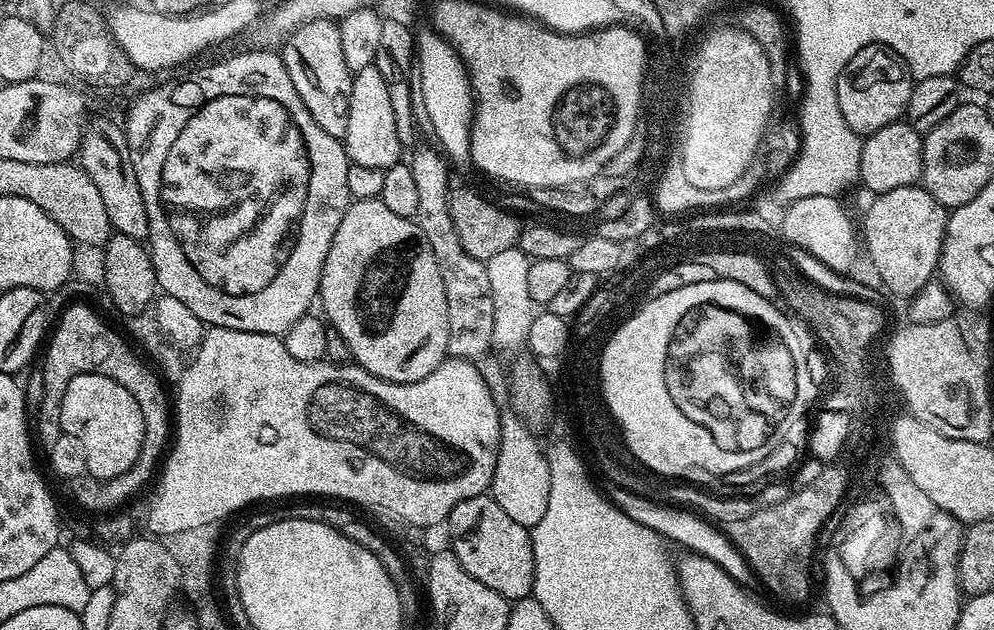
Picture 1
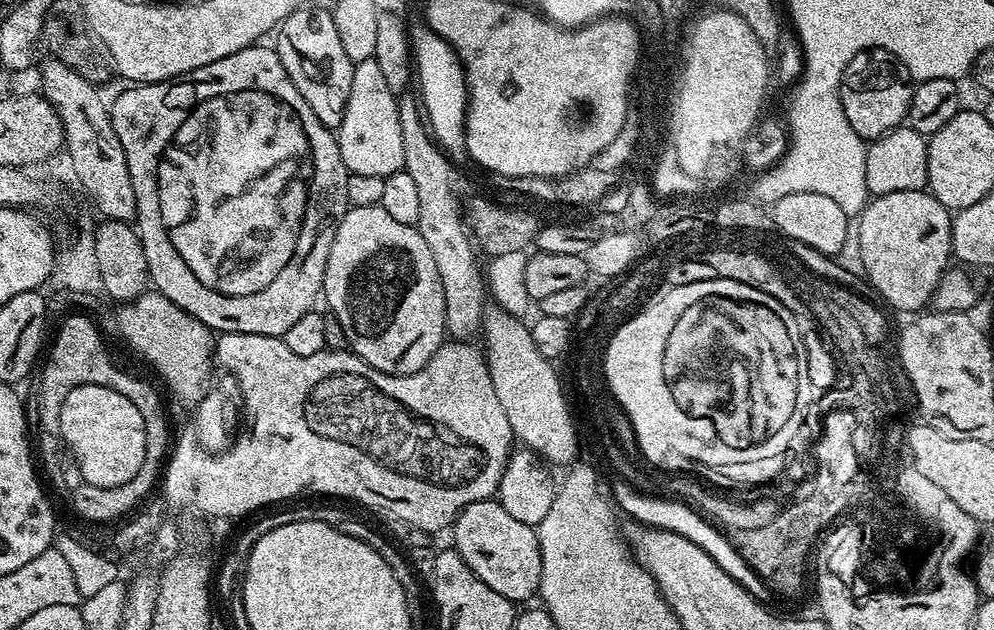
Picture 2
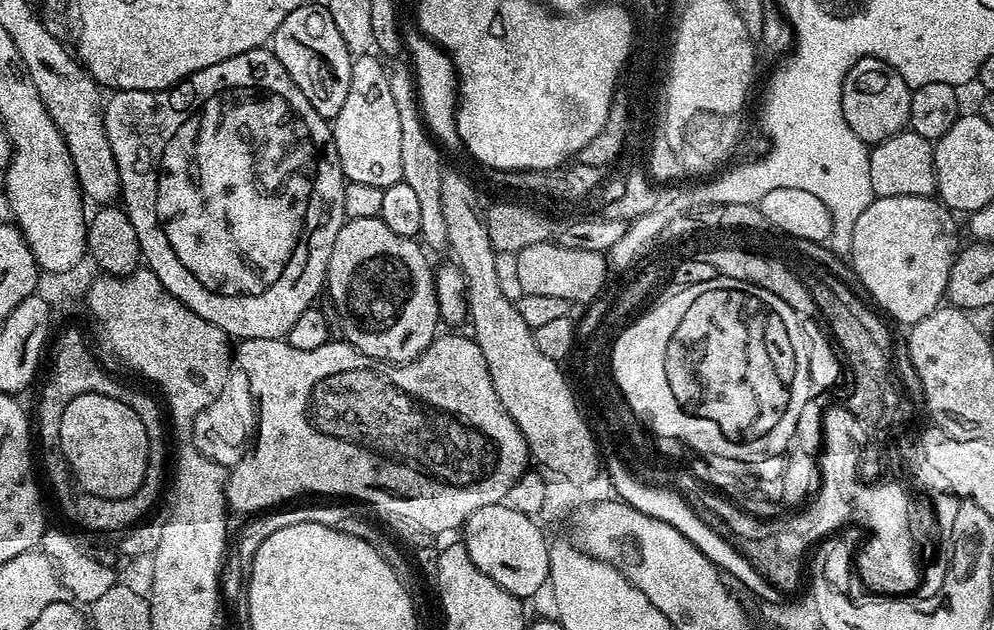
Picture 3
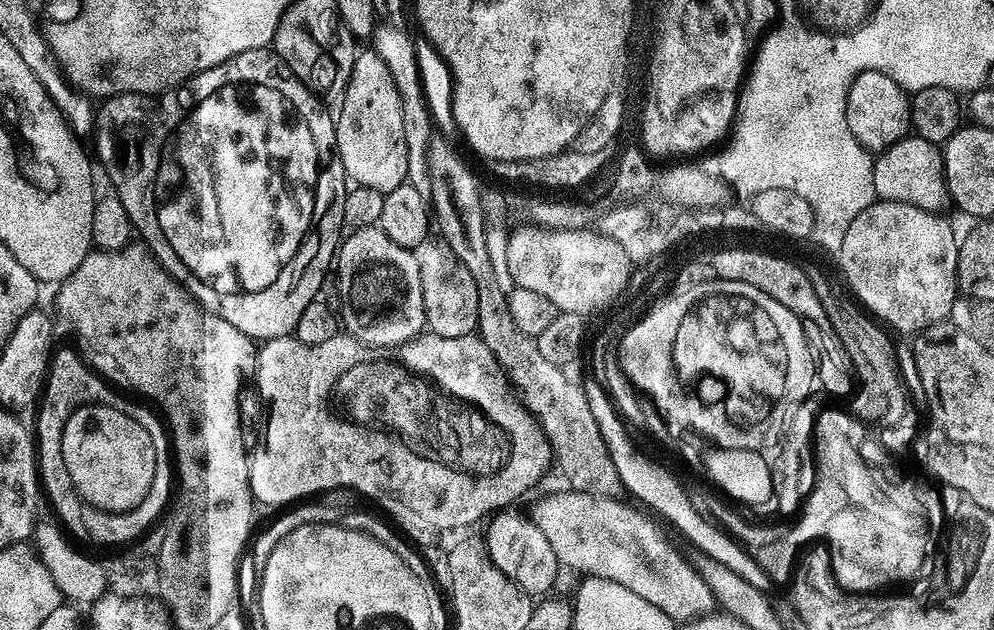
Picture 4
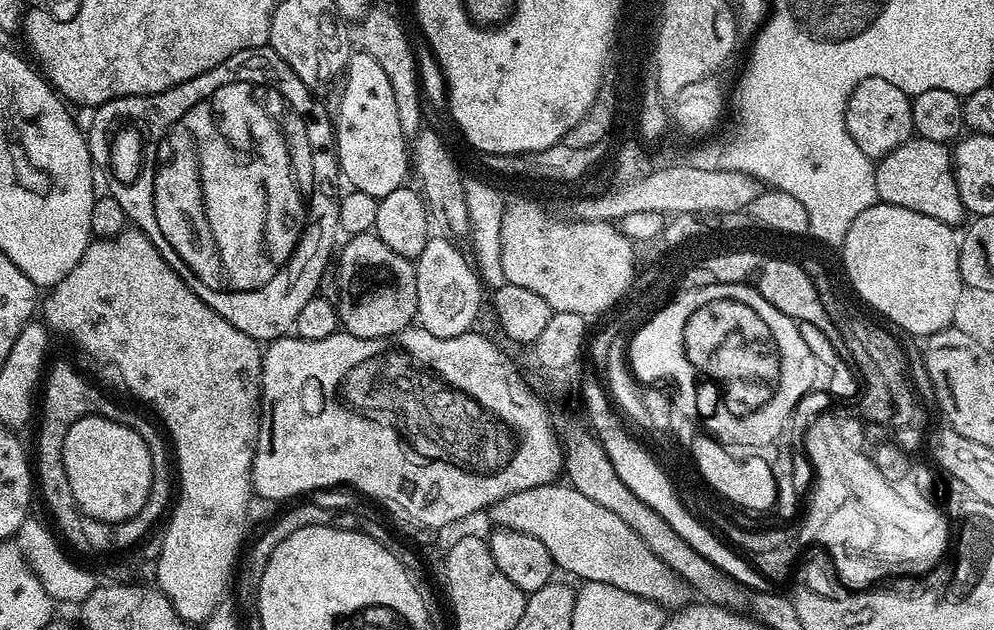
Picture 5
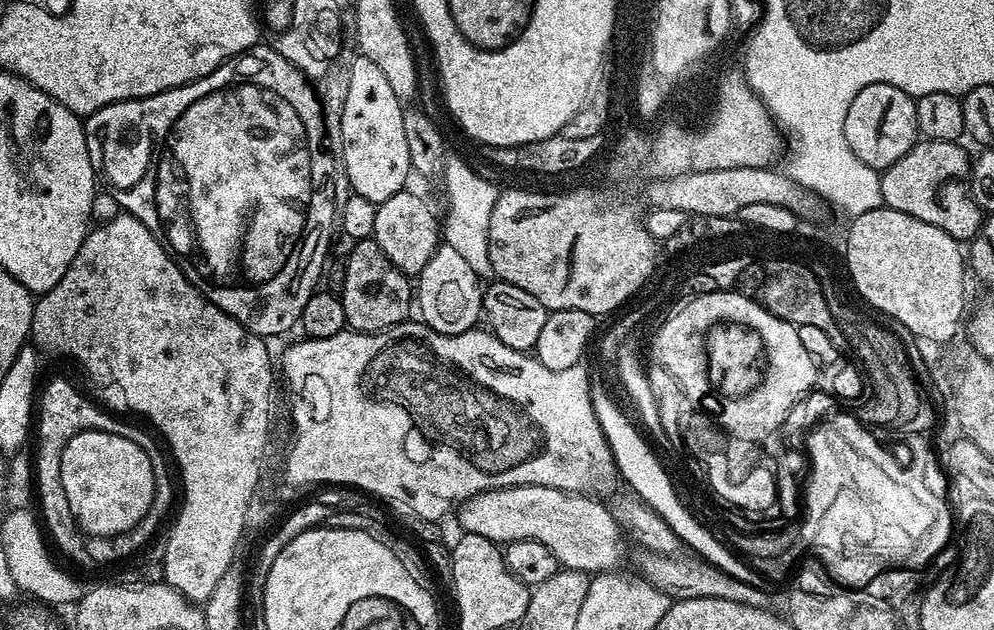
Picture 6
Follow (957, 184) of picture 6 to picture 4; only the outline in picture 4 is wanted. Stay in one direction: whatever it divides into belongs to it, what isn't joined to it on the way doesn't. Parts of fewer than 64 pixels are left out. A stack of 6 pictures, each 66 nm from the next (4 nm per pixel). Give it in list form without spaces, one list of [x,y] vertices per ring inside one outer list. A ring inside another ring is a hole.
[[[915,134],[903,136],[894,146],[885,148],[872,161],[874,190],[877,197],[890,202],[918,206],[927,212],[943,213],[950,197],[944,177],[944,153],[937,145]]]

